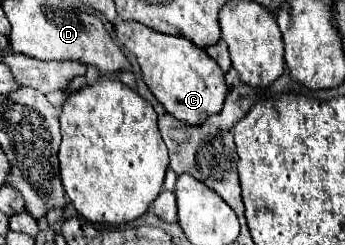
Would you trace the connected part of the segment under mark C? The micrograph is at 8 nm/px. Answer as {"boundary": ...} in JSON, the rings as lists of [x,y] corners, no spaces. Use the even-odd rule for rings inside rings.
{"boundary":[[[119,21],[115,35],[137,57],[145,85],[169,115],[189,125],[201,125],[209,115],[221,111],[227,95],[225,75],[205,49],[181,35],[157,33],[137,21]]]}

